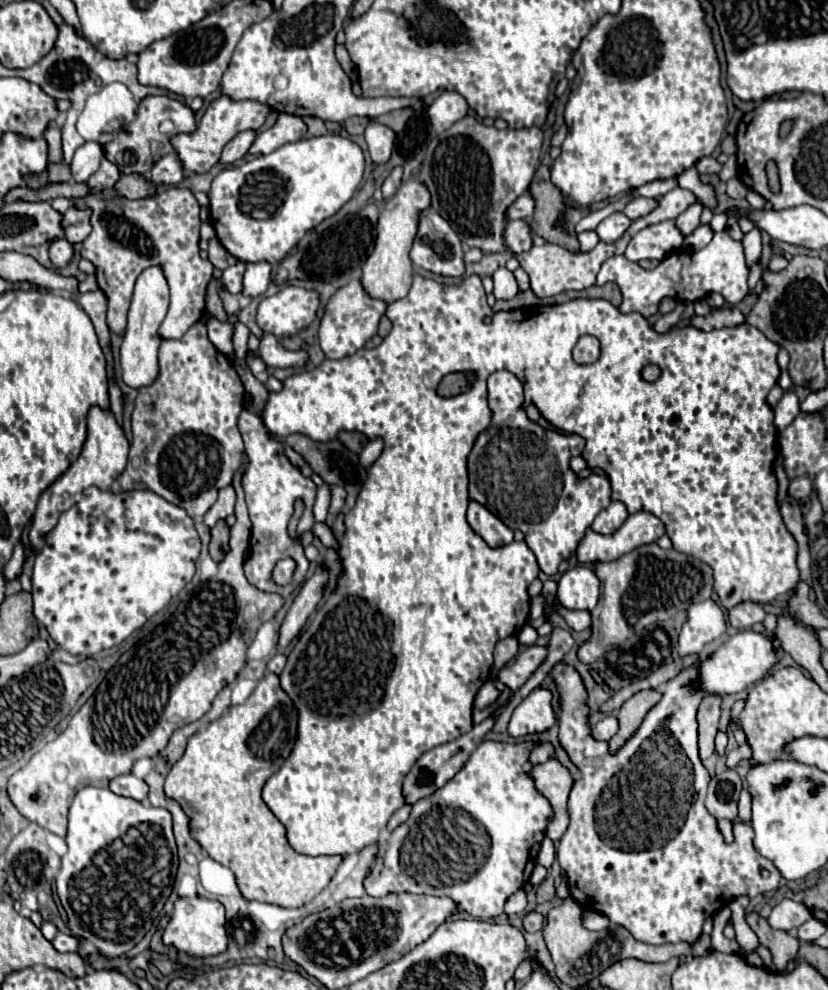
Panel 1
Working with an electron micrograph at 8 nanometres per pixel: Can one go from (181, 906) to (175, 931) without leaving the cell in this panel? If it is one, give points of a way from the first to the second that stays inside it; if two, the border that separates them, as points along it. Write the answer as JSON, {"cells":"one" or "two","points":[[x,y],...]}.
{"cells":"one","points":[[182,922]]}

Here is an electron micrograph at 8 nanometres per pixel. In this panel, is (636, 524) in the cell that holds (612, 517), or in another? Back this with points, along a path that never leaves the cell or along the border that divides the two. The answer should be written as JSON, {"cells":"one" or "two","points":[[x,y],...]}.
{"cells":"two","points":[[589,529],[595,531],[595,533],[600,533],[601,535],[611,535],[624,525],[624,522],[629,518],[630,514]]}

